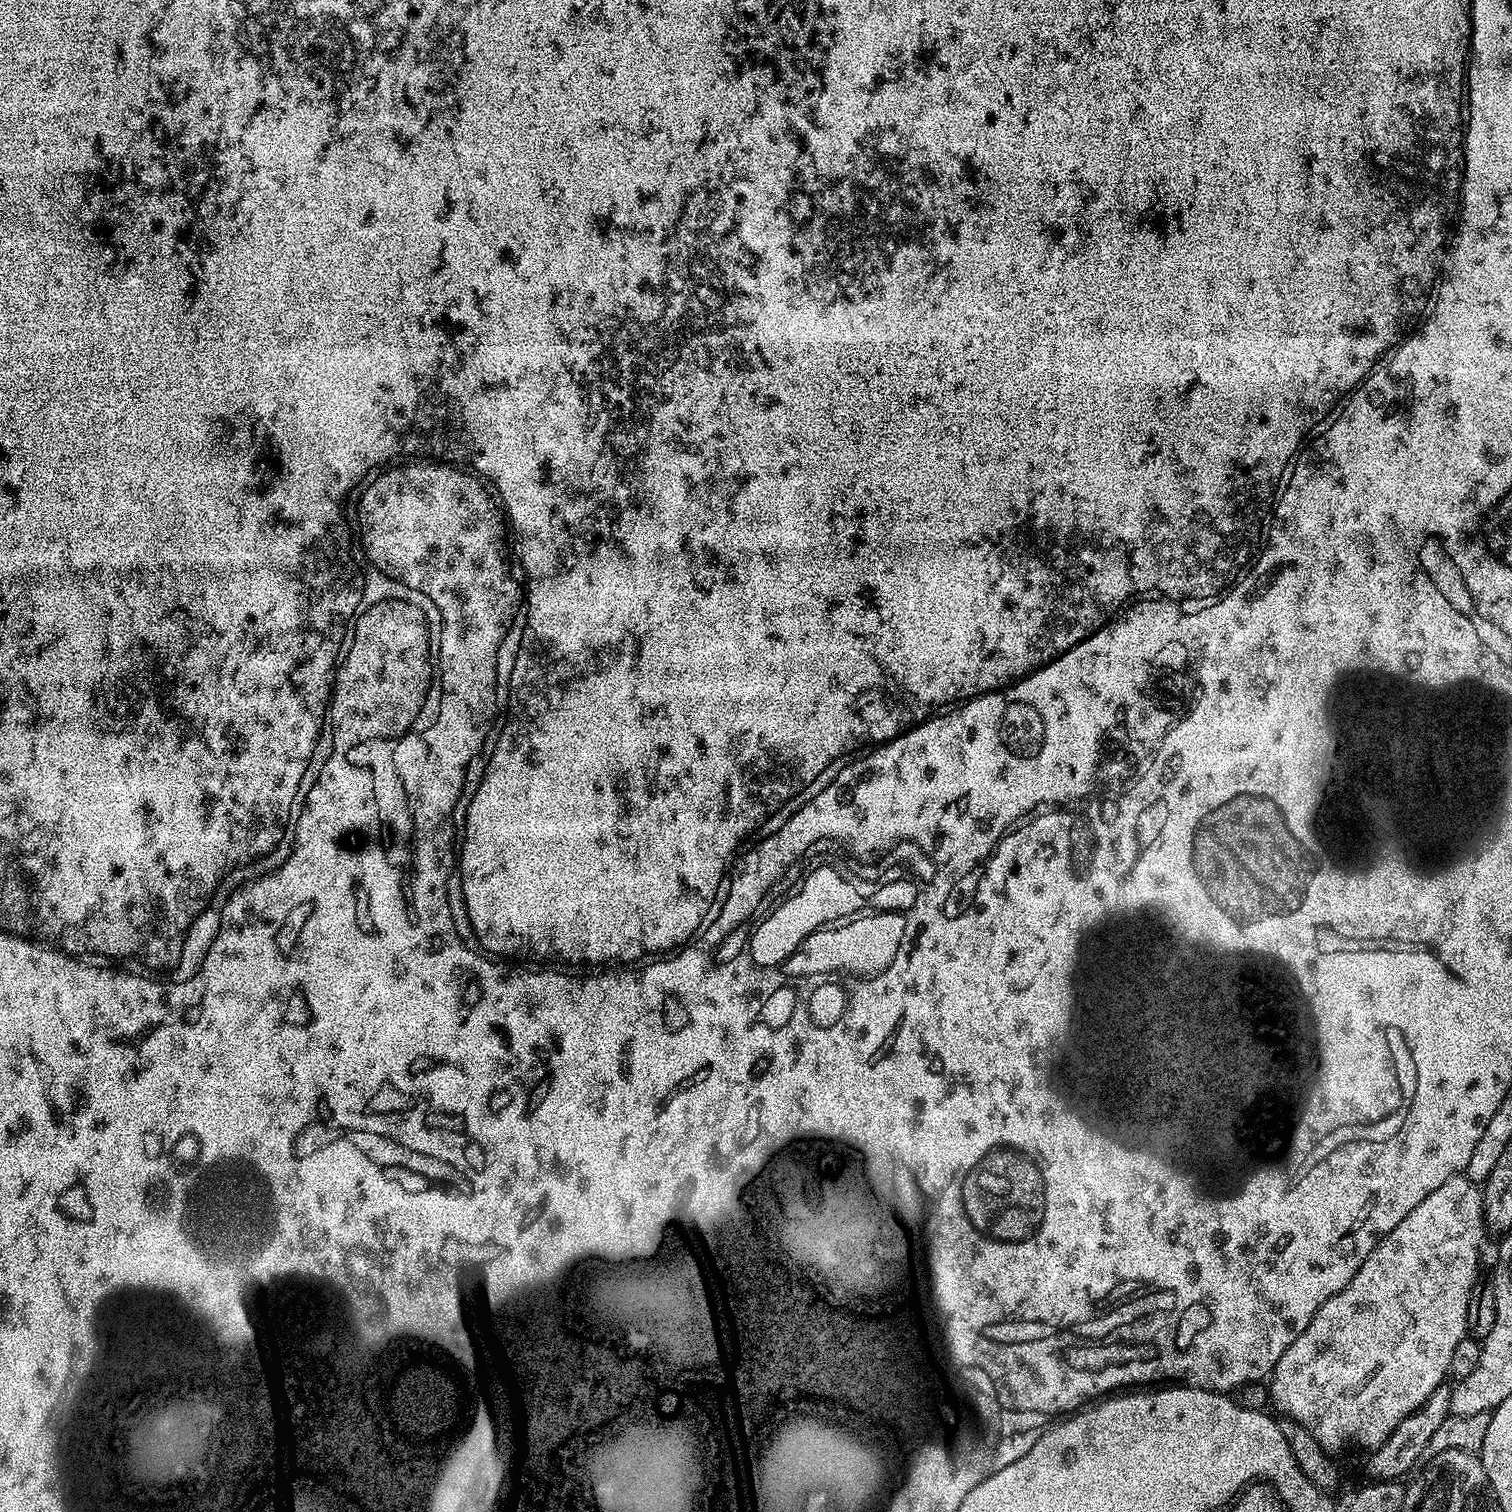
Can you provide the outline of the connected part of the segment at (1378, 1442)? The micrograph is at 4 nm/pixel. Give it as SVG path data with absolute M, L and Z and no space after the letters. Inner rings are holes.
M1467 1175L1451 1176L1446 1182L1442 1182L1442 1186L1438 1186L1438 1190L1434 1190L1434 1194L1430 1194L1430 1198L1422 1198L1422 1202L1418 1202L1418 1206L1414 1206L1414 1210L1410 1210L1410 1214L1406 1214L1406 1218L1402 1218L1402 1222L1398 1222L1398 1226L1394 1226L1394 1230L1390 1230L1390 1234L1376 1245L1376 1249L1368 1255L1366 1262L1362 1262L1358 1274L1354 1274L1351 1282L1316 1311L1310 1326L1306 1326L1306 1330L1302 1330L1302 1334L1298 1334L1296 1341L1288 1347L1286 1354L1278 1358L1276 1369L1270 1377L1270 1385L1272 1384L1272 1404L1281 1412L1279 1415L1305 1427L1327 1454L1344 1452L1347 1448L1375 1450L1382 1446L1395 1433L1399 1423L1414 1414L1427 1402L1430 1394L1445 1383L1454 1349L1458 1347L1458 1342L1466 1339L1466 1306L1470 1302L1472 1288L1478 1283L1476 1271L1480 1268L1480 1247L1484 1244L1484 1234L1483 1194Z

